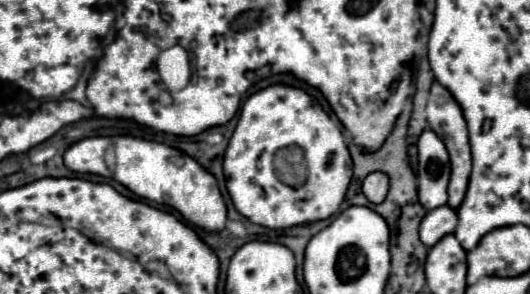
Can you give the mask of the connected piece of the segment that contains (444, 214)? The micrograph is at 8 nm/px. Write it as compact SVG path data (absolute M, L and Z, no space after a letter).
M439 206L435 210L429 210L419 226L421 242L425 242L427 248L437 244L445 234L451 234L457 226L457 212L451 206Z

